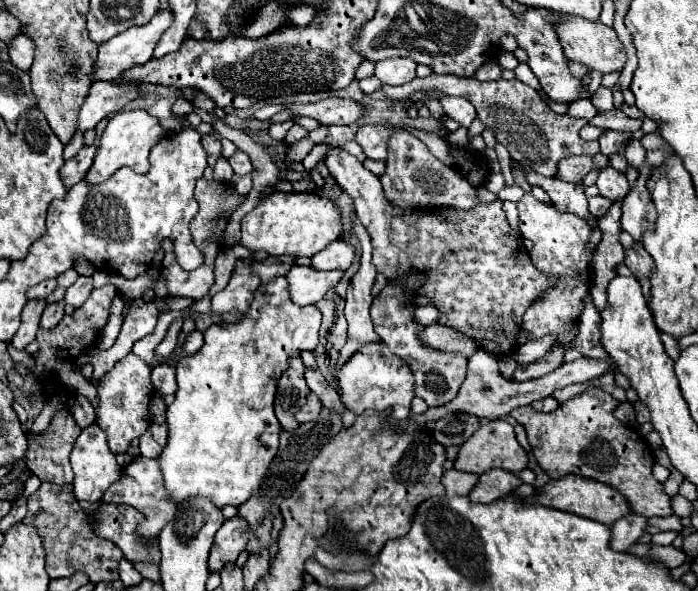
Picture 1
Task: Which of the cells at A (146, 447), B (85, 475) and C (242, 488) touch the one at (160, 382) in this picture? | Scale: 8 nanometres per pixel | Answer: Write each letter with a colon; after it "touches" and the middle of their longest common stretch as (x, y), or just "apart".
A: apart
B: apart
C: touches (175, 380)

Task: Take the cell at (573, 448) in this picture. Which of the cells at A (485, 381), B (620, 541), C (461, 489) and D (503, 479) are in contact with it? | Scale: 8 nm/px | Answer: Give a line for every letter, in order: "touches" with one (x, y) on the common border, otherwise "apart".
A: touches (518, 407)
B: touches (640, 514)
C: apart
D: apart

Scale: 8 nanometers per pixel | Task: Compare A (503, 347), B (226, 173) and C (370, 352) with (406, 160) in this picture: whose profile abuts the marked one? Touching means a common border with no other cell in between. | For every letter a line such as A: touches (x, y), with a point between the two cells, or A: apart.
A: touches (395, 205)
B: apart
C: apart

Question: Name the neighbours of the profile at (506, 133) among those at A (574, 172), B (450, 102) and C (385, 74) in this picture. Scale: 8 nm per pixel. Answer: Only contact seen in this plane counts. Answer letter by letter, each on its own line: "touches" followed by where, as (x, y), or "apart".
A: touches (568, 156)
B: touches (465, 98)
C: touches (399, 85)

